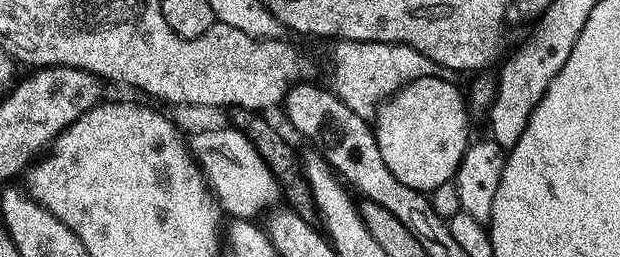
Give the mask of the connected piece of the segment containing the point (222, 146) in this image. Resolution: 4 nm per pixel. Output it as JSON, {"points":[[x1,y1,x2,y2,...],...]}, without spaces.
{"points":[[235,129,228,131,198,131,194,136,189,136,188,146,190,154,194,156,197,164,202,169,203,175,214,198,222,204,223,212,229,213,234,217,258,217,262,210,273,208,277,199,283,198,284,192,278,185,278,179,270,171,270,166,256,153,252,141,246,135]]}

